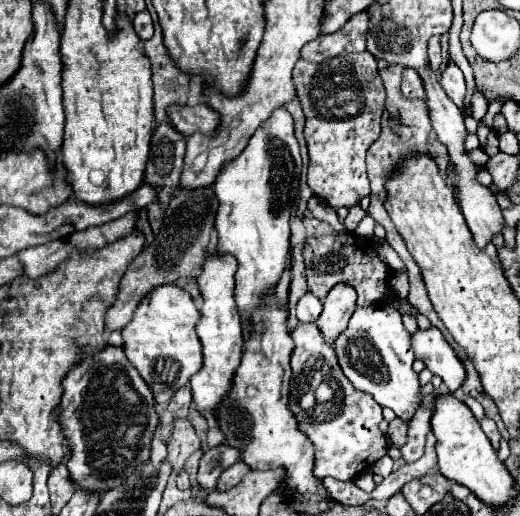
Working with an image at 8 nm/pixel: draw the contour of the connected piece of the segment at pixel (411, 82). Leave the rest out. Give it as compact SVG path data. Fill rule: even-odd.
M411 68L403 70L403 84L401 90L407 98L425 98L425 90L423 90L423 82L419 78L417 72L413 72Z

